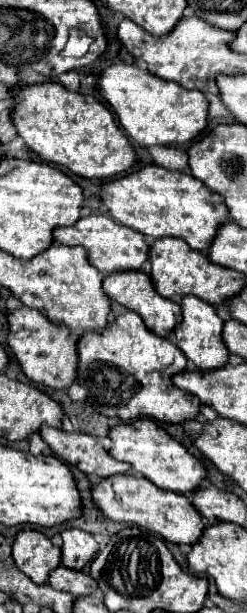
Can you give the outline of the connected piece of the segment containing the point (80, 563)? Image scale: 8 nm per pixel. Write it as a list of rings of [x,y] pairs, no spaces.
[[[65,529],[61,531],[61,539],[61,563],[71,569],[83,569],[99,551],[93,535],[81,529]]]

